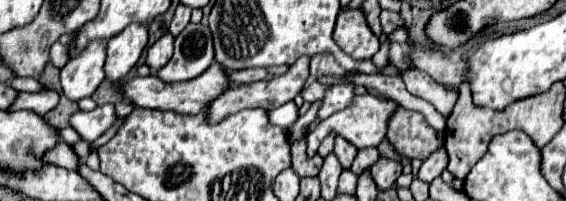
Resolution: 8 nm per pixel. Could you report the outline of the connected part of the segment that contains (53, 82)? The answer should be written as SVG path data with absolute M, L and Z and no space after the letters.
M51 62L47 63L47 66L45 66L45 70L43 70L43 74L39 77L39 81L43 85L44 88L54 88L60 95L60 101L61 102L61 96L65 96L62 92L62 87L60 83L60 70L55 68Z

